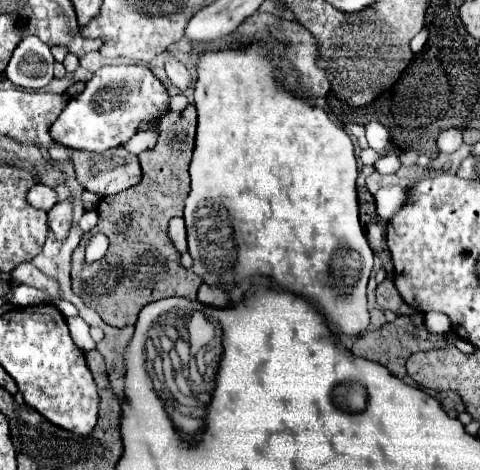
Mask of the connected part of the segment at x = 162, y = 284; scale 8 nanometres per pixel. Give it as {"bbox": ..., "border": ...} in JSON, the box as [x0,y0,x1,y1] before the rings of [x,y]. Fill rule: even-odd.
{"bbox":[72,105,202,327],"border":[[[188,105],[182,113],[170,111],[160,119],[158,127],[158,145],[138,155],[144,173],[142,181],[118,195],[100,199],[96,207],[100,217],[98,225],[82,237],[80,245],[72,253],[72,291],[112,327],[134,325],[140,309],[152,301],[164,297],[196,299],[196,291],[202,283],[192,269],[184,269],[180,265],[180,253],[168,237],[168,221],[182,215],[184,201],[190,193],[188,165],[194,151],[196,107]],[[126,213],[132,217],[132,225],[126,233],[118,233],[116,223]],[[96,233],[108,235],[110,247],[100,261],[84,265],[86,241]]]}

